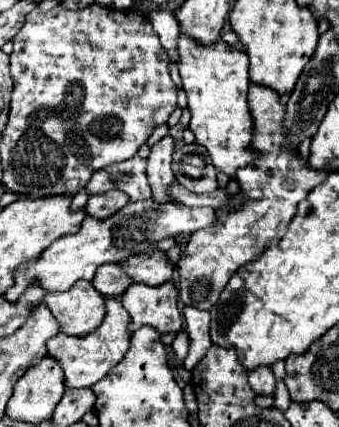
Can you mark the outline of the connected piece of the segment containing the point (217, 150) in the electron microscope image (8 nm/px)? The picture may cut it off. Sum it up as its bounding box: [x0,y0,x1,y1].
[178,34,258,180]

